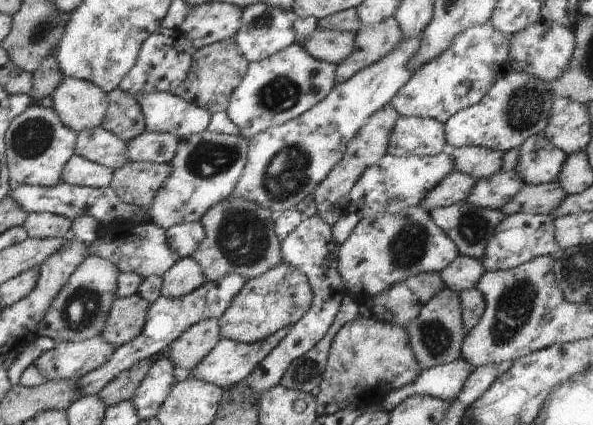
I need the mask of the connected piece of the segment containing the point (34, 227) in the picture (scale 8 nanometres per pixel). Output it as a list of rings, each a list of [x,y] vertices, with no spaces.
[[[30,212],[26,215],[24,227],[27,238],[64,239],[71,232],[72,220],[52,213]]]

